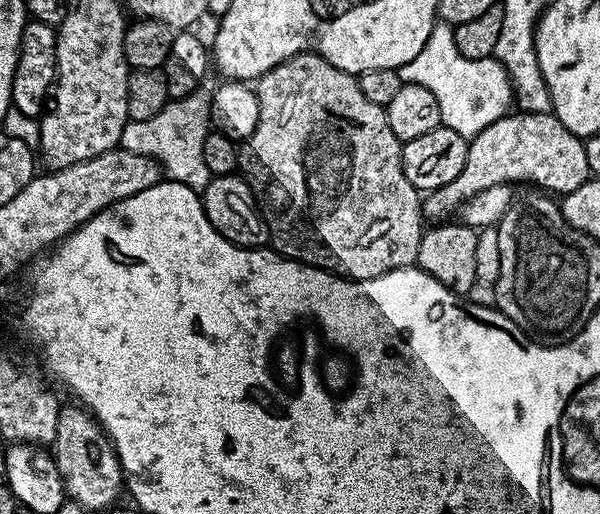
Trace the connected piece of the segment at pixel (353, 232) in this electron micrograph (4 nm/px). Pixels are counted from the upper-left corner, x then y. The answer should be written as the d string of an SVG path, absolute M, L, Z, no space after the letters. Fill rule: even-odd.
M305 53L295 55L282 61L274 69L261 75L254 83L258 99L258 125L250 138L239 144L239 174L248 182L260 216L268 227L268 238L271 250L284 258L299 261L310 267L319 267L330 275L339 275L342 279L358 280L382 277L394 269L402 269L415 264L418 257L418 245L422 245L422 237L426 230L426 219L422 214L422 195L410 181L406 181L406 173L402 165L402 141L394 137L394 129L390 129L388 112L383 107L374 105L374 101L366 101L357 76L348 71L330 65L321 55Z

